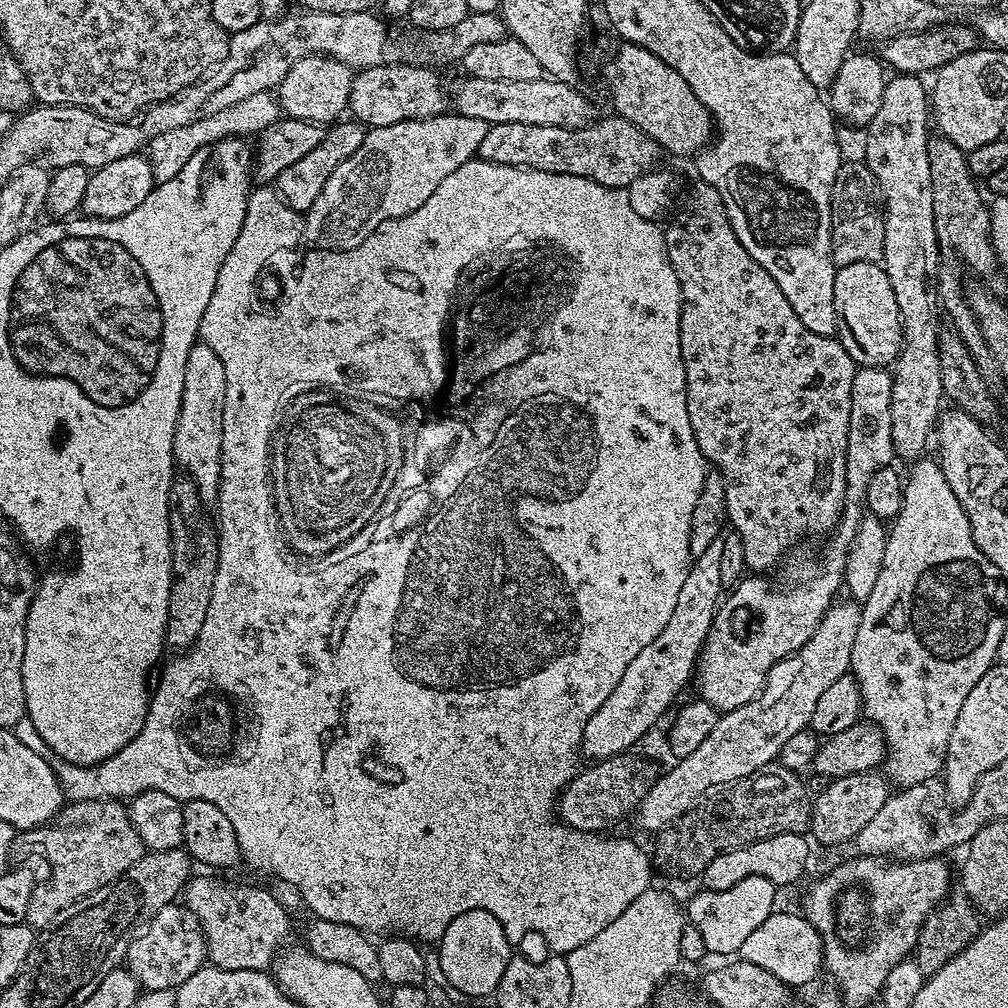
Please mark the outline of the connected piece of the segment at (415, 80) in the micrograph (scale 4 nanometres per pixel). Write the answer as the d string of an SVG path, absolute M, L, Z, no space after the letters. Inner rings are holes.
M383 64L361 68L353 75L348 99L351 119L359 120L368 128L394 126L394 122L421 120L445 115L450 100L444 97L444 88L428 66L414 64Z

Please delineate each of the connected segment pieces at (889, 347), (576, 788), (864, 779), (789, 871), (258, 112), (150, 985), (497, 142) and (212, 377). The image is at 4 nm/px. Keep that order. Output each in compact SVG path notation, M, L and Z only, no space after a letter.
M854 262L836 269L834 278L834 310L836 331L841 346L858 366L882 368L895 365L902 346L902 322L898 314L898 298L890 287L890 278L880 264Z
M636 754L611 756L609 760L597 760L591 766L577 771L576 777L565 786L558 797L558 816L574 830L603 833L611 824L633 815L641 800L652 789L658 770L648 760Z
M876 770L850 774L831 781L815 793L812 801L811 839L813 841L816 839L818 843L825 844L828 848L834 847L835 844L844 844L847 840L848 843L855 841L863 828L878 815L878 810L886 806L889 795L889 781Z
M774 834L774 838L762 838L762 842L718 854L718 858L714 858L703 870L703 887L709 892L730 890L730 886L742 882L742 878L751 876L761 876L777 886L792 884L808 868L809 841L804 839L801 834Z
M271 91L259 92L234 106L230 106L226 110L218 110L218 114L198 118L198 122L194 122L190 126L182 126L178 130L158 134L158 138L149 140L146 145L146 155L150 162L153 181L156 184L161 184L170 178L174 178L174 174L178 174L178 170L182 170L182 166L186 166L186 162L190 162L190 158L194 158L194 154L198 150L207 148L209 144L219 140L224 141L231 136L237 138L251 137L253 135L252 116L268 116L264 118L272 118L277 115L277 112L278 104L274 99L273 93Z
M179 903L167 904L158 910L147 928L132 939L126 957L128 972L144 990L175 990L182 982L186 982L186 978L190 978L190 974L205 967L205 964L206 949L200 924L192 911Z
M609 114L608 117L597 118L584 128L567 128L566 126L530 126L523 122L502 122L491 125L486 130L486 138L482 138L482 144L478 153L479 159L489 160L502 166L514 166L515 168L533 168L550 174L574 174L578 178L590 178L607 188L622 188L627 190L639 176L653 171L662 157L660 145L650 138L634 122L626 118Z
M203 342L192 345L186 358L186 378L182 382L182 402L178 422L174 430L172 454L177 465L185 468L187 479L194 481L200 499L205 502L215 501L220 495L220 475L222 474L222 414L226 406L226 370L222 370L222 358L210 350Z

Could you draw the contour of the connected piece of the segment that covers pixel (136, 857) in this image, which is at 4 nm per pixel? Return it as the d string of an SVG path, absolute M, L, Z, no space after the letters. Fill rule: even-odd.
M120 800L74 801L65 803L60 809L56 819L39 827L21 831L18 844L28 848L32 856L48 863L48 873L34 886L34 894L30 894L30 910L28 911L27 924L33 930L43 930L51 924L54 914L66 910L83 896L100 891L102 886L114 882L123 872L130 870L143 858L146 851L142 838L138 838L138 830L128 817L128 809Z

